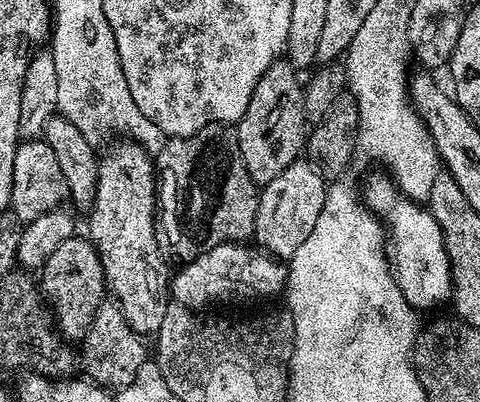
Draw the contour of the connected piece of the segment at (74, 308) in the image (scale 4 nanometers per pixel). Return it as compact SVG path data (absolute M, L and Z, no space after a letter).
M73 235L61 242L41 269L41 291L53 313L53 323L59 335L68 342L82 342L87 337L89 326L93 326L93 318L97 318L97 310L105 303L108 291L99 251L90 239L79 239L78 235Z

